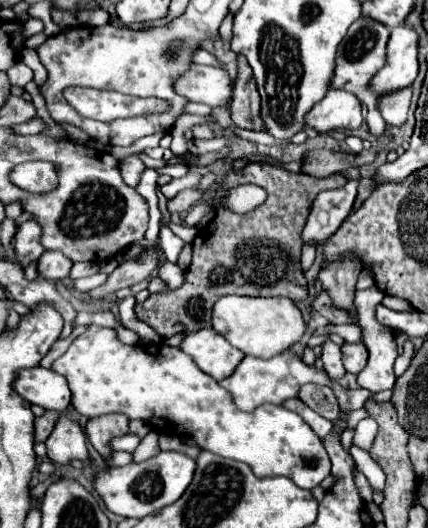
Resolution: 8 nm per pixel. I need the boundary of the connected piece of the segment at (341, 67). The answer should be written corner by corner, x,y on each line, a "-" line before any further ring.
364,16
360,20
356,20
346,38
340,42
338,46
338,56
336,56
336,68
330,80
332,90
346,90
352,92
362,104
368,106
368,115
366,123
369,132
374,136
381,136
386,129
386,124
376,108
376,97
370,96
370,92
366,92
366,84
370,82
370,76
374,76
374,72
378,72
378,68
382,68
382,64
386,62
386,40
390,36
388,28
382,28
382,24
374,22
374,20
366,20

